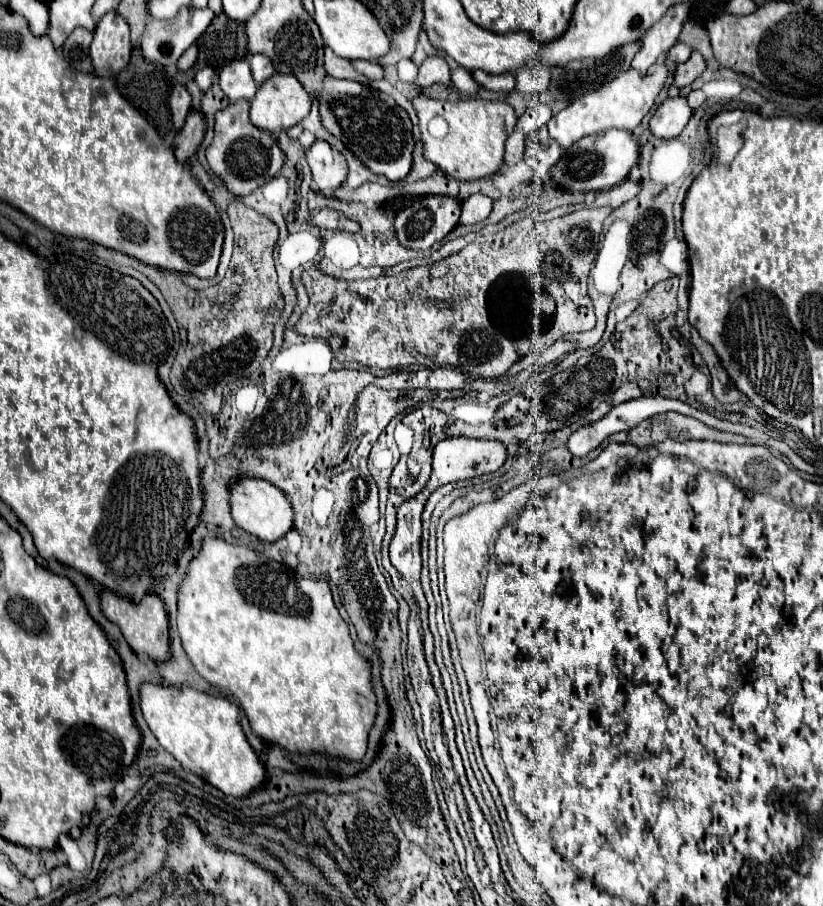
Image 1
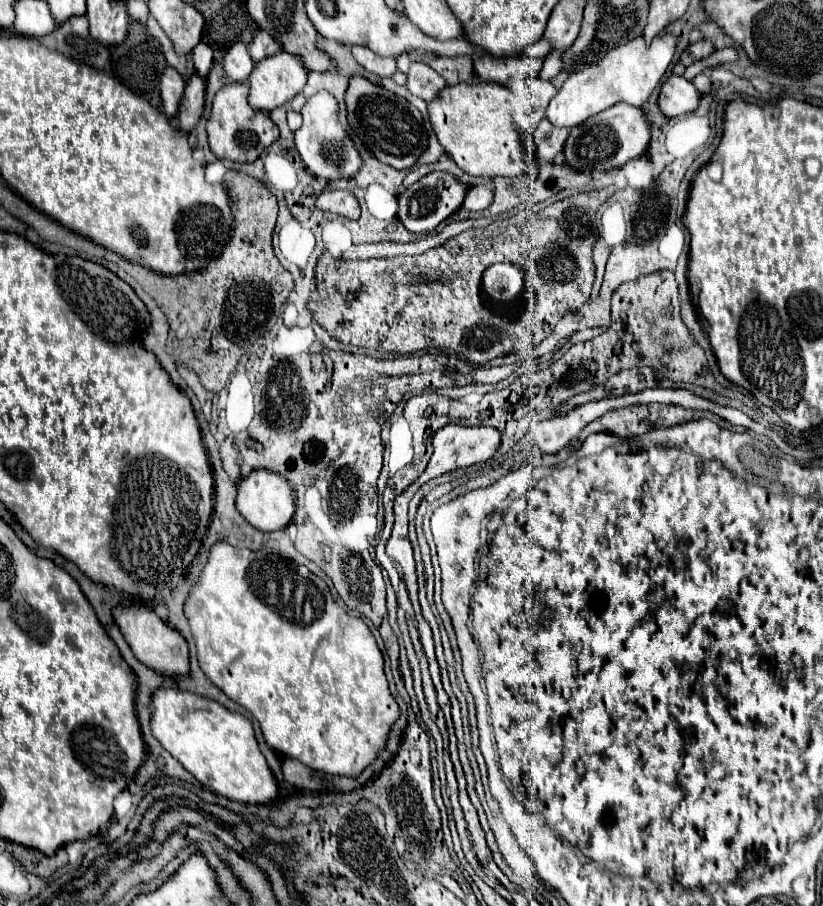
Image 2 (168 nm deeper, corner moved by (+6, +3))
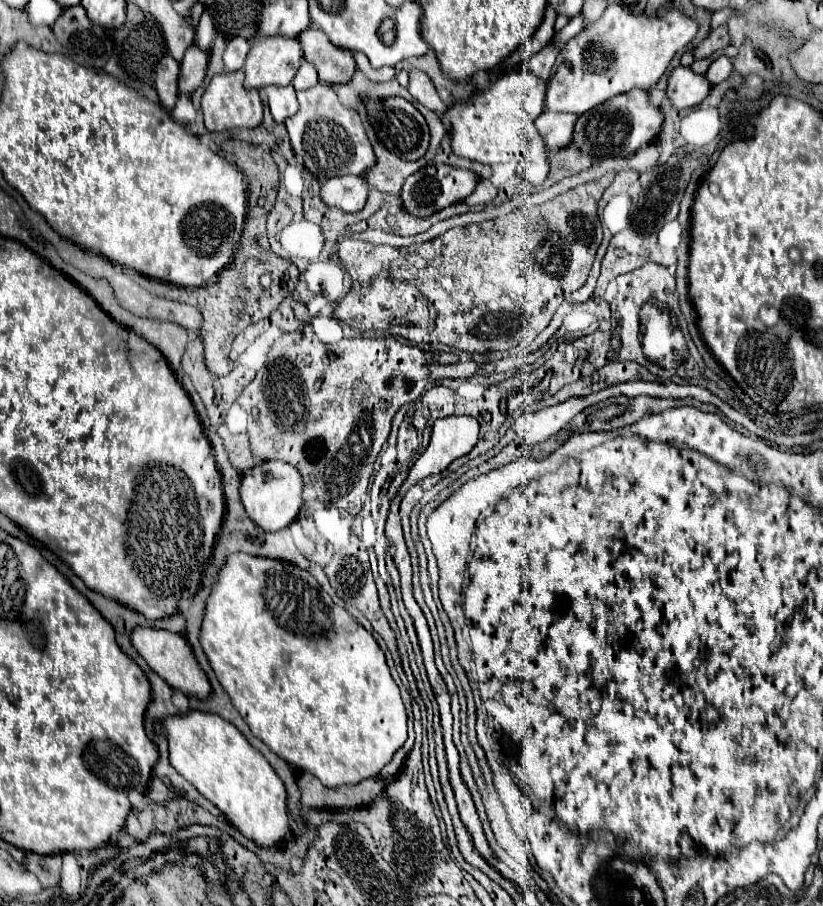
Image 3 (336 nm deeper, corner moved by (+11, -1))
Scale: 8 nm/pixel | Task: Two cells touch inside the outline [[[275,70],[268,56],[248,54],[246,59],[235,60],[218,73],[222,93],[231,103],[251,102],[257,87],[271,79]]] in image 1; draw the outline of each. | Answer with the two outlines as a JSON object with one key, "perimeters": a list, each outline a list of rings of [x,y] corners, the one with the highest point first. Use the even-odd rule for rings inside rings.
{"perimeters":[[[[249,53],[246,56],[246,60],[250,63],[250,69],[256,87],[262,86],[262,83],[271,79],[275,73],[272,62],[268,59],[268,56],[252,55]]],[[[246,59],[235,60],[221,68],[218,75],[222,93],[231,103],[251,102],[257,87],[253,80],[250,63]]]]}

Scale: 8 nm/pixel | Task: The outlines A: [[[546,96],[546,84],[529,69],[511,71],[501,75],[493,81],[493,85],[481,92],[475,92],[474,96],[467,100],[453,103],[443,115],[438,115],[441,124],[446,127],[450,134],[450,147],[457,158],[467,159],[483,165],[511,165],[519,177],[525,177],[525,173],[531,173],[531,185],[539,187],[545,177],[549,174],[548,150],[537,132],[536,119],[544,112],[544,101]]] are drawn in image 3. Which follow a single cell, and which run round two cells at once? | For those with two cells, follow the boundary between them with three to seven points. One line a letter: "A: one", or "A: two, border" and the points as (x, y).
A: one

